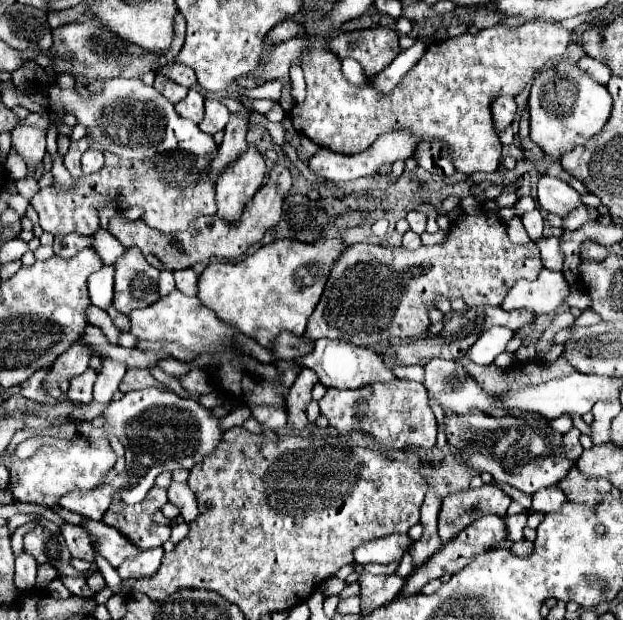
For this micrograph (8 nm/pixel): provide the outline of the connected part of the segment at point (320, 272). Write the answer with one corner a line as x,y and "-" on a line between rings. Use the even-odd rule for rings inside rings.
347,211
335,217
321,231
321,237
315,243
277,239
239,263
211,263
199,277
197,297
211,307
219,319
233,323
239,331
253,337
263,347
271,347
271,339
275,339
281,331
303,335
307,319
319,303
323,287
329,279
331,267
345,249
343,233
349,227
361,225
365,219
367,213
363,211

